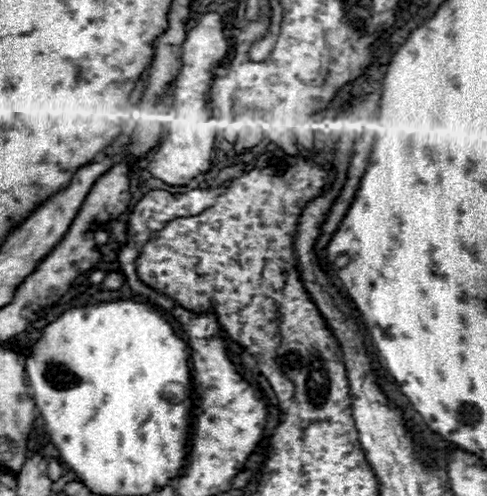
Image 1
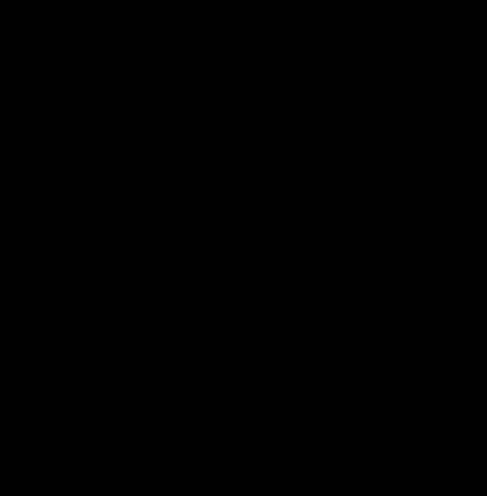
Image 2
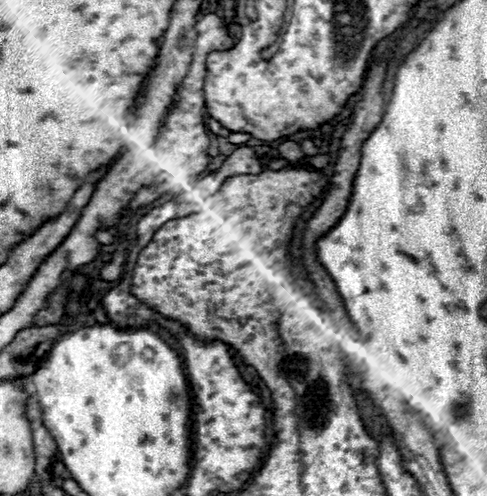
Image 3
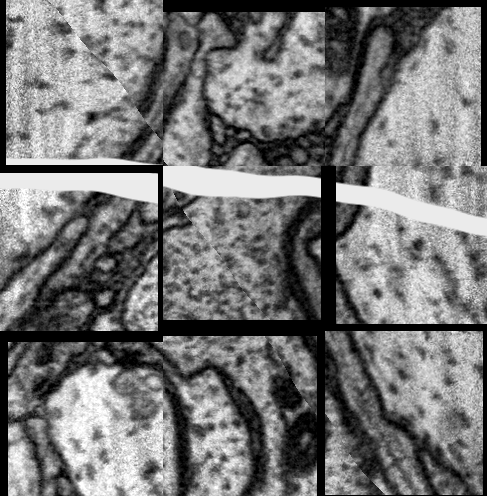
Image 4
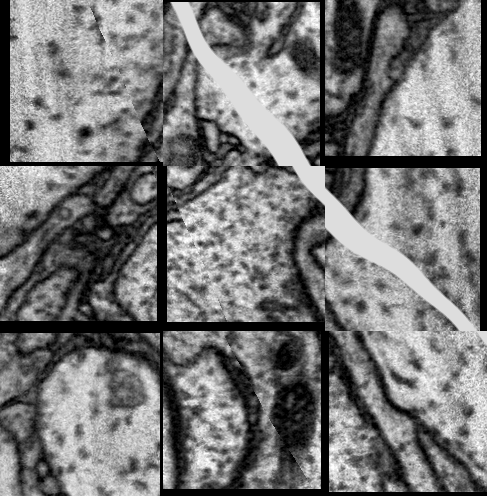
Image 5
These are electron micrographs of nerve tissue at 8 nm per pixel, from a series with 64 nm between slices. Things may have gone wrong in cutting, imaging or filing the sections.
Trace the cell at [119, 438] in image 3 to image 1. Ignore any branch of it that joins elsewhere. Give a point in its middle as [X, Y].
[98, 374]

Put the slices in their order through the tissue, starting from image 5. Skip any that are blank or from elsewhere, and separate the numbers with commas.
5, 4, 3, 1

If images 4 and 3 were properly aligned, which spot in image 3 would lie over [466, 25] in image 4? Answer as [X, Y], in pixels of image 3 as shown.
[472, 36]

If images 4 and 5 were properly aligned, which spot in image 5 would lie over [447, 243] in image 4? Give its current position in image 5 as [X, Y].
[442, 236]

